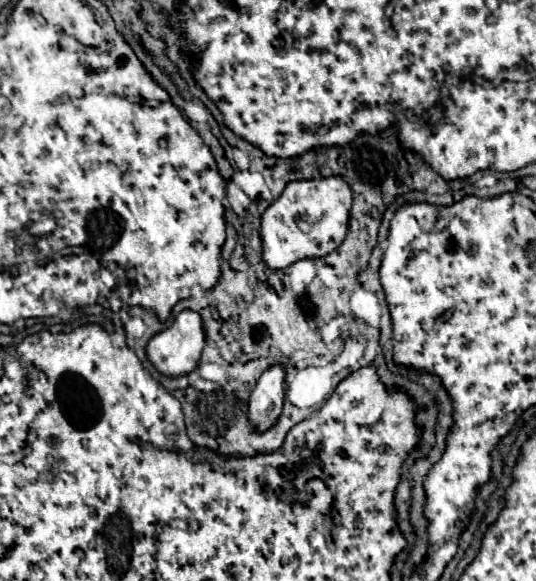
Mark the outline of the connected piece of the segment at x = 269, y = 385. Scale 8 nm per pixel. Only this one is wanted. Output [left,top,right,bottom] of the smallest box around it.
[248,366,284,432]

